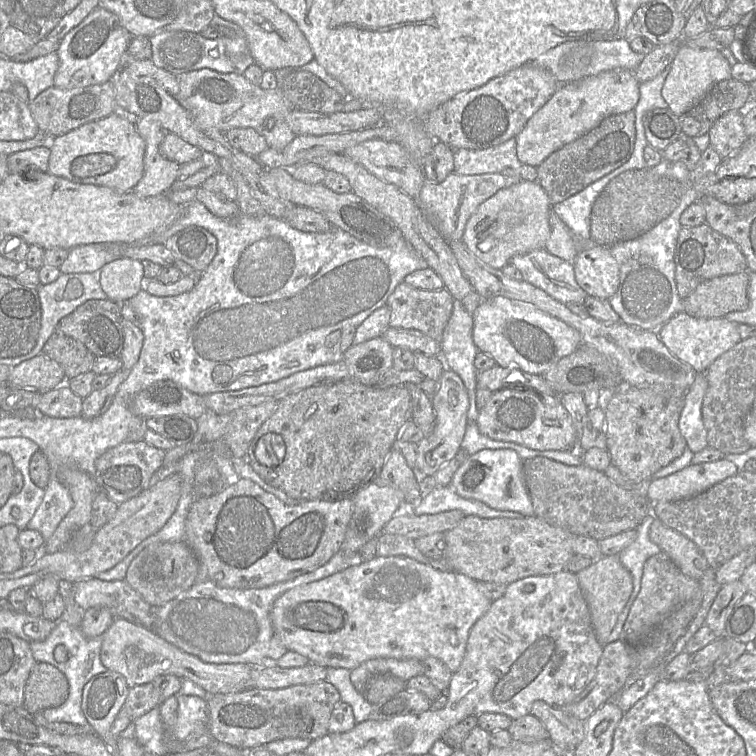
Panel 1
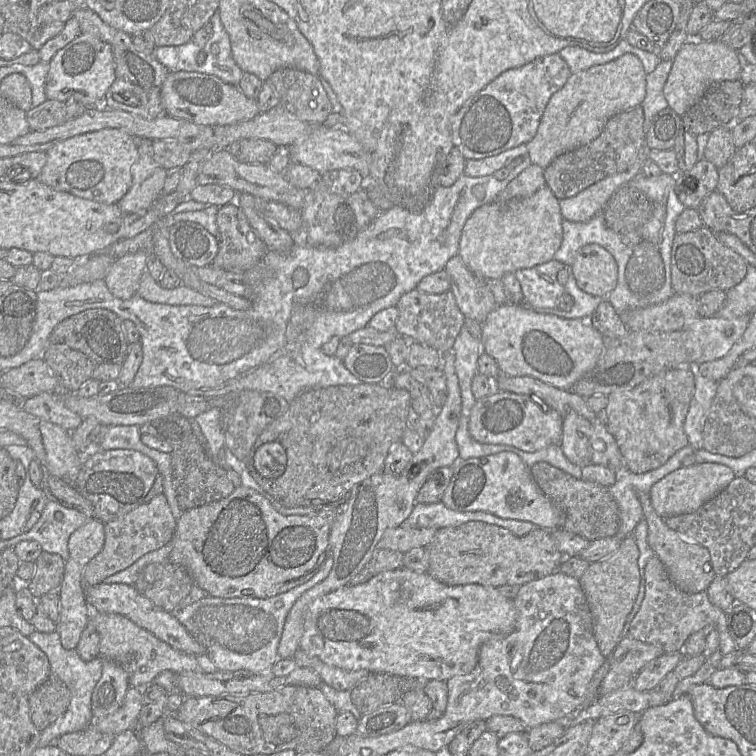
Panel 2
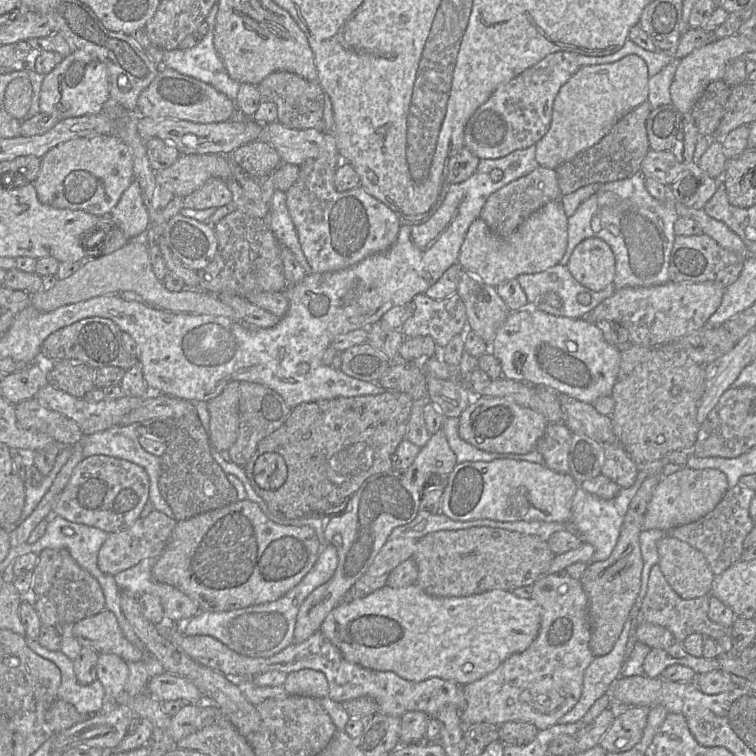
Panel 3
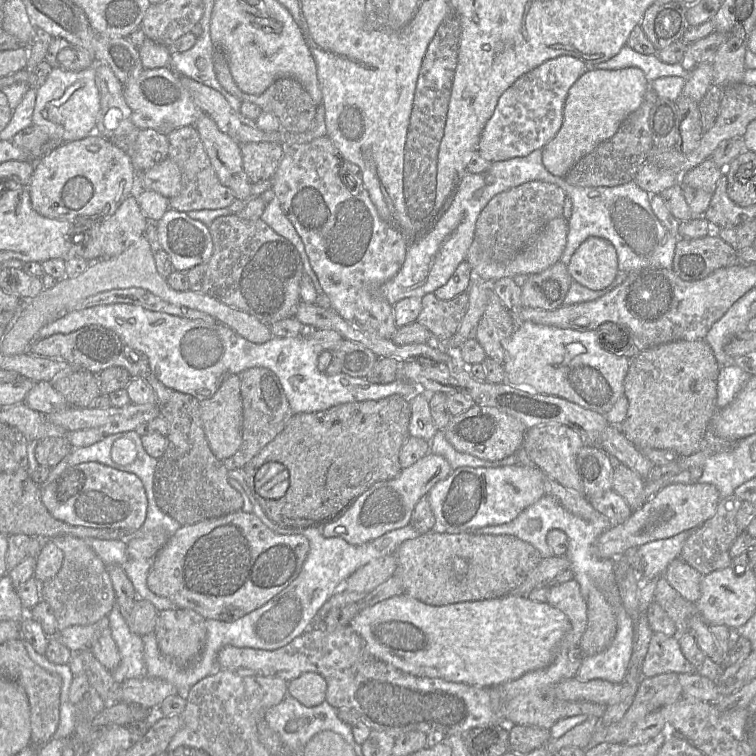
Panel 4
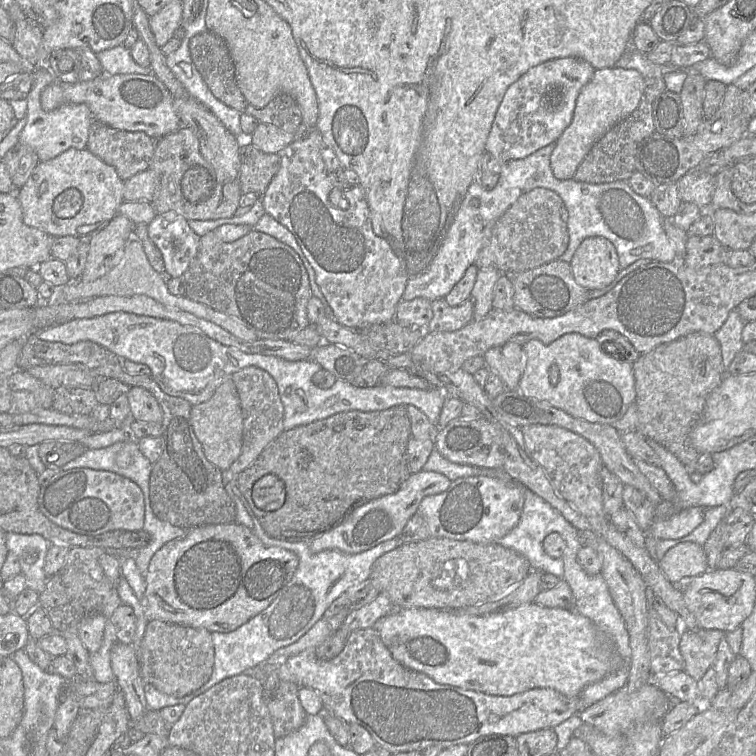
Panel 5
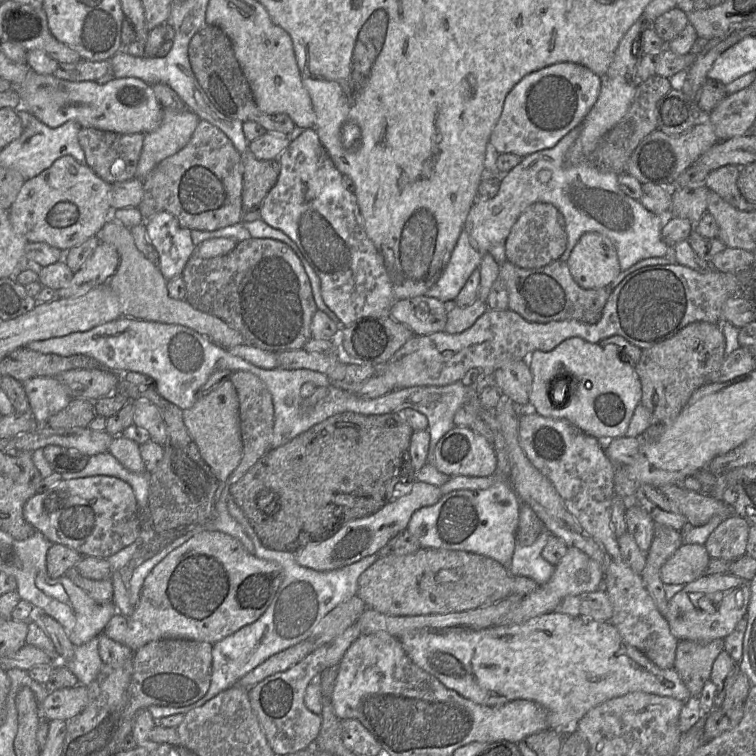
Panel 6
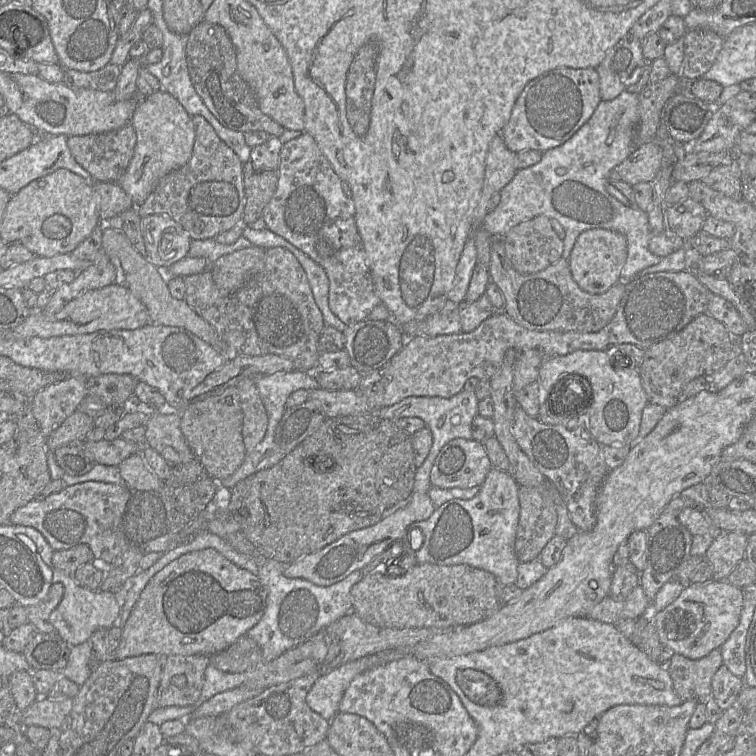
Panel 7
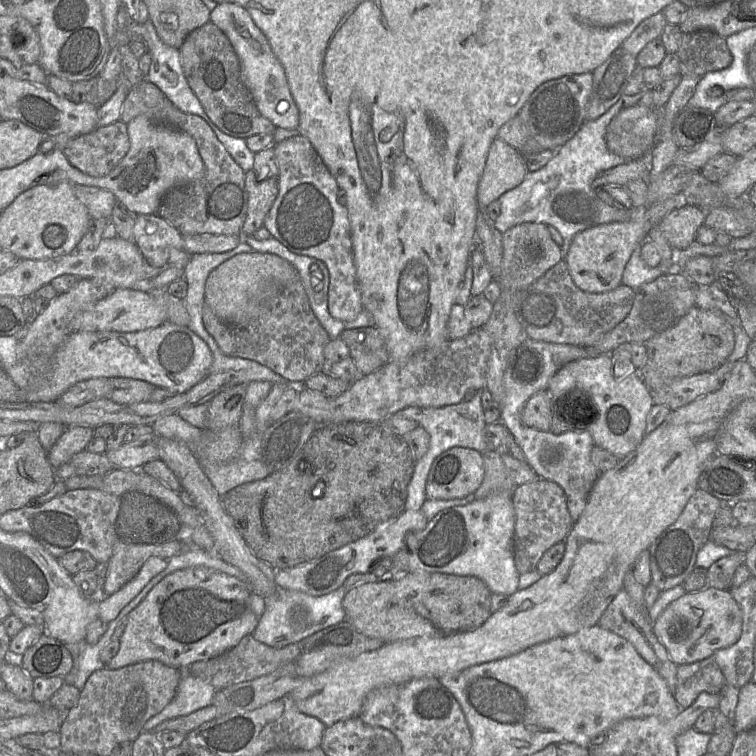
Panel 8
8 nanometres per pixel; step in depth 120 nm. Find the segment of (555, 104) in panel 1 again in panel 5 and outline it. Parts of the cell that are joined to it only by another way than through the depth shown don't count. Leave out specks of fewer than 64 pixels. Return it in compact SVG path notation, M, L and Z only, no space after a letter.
M617 67L595 69L591 80L577 97L571 124L555 142L555 148L550 155L553 175L559 180L573 178L593 145L638 107L643 91L644 78L635 69Z

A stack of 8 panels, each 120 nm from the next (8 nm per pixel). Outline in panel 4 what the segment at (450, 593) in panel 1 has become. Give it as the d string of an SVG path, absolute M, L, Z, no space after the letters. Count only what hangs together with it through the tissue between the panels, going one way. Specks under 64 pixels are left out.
M403 593L363 609L352 619L349 626L364 639L372 655L403 672L414 676L441 678L446 681L464 683L477 687L496 687L505 682L517 679L527 672L548 666L554 659L560 641L570 629L570 621L564 612L551 606L549 603L533 601L527 596L517 593L510 593L501 597L485 600L447 604L444 606L428 605Z

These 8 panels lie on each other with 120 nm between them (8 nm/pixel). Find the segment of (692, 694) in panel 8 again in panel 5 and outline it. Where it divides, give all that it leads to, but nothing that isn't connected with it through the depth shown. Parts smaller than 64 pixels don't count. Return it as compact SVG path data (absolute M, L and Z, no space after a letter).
M682 629L679 648L685 661L684 671L694 680L700 681L706 671L713 667L719 643L725 637L725 634L717 629L698 629L693 631Z

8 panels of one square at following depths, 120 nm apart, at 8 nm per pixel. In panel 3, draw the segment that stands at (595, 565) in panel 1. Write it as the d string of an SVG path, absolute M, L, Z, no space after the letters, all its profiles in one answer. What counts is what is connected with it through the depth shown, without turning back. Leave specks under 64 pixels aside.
M651 475L643 481L630 502L613 552L604 561L589 562L580 578L589 603L591 620L589 646L595 657L604 656L612 650L640 591L643 559L639 536L647 505L661 478L661 475Z

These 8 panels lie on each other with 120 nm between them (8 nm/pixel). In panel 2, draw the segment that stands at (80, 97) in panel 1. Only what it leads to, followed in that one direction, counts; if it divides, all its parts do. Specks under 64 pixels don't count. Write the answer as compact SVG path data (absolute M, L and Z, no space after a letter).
M46 99L42 104L27 111L26 115L31 131L43 131L74 119L87 110L86 106L73 100Z

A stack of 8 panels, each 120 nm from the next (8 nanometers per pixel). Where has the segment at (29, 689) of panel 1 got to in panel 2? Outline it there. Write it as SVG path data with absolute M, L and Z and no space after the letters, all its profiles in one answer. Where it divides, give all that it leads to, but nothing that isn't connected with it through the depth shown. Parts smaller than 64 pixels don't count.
M52 674L29 697L30 717L42 731L62 717L71 702L71 693L65 683Z

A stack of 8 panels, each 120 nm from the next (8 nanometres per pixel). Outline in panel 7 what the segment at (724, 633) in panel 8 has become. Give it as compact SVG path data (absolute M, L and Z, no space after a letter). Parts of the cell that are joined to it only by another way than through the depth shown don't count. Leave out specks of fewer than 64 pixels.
M711 580L701 584L690 583L680 596L662 611L651 612L651 620L666 651L698 660L727 641L740 622L742 609L741 588L727 580Z

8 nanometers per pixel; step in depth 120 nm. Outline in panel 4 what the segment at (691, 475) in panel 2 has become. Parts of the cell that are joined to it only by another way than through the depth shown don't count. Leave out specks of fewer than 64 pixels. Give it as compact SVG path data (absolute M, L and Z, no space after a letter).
M708 483L669 484L658 491L645 504L632 512L623 523L612 525L596 541L596 554L604 559L616 559L629 548L673 537L684 531L696 529L712 518L720 501L717 488Z

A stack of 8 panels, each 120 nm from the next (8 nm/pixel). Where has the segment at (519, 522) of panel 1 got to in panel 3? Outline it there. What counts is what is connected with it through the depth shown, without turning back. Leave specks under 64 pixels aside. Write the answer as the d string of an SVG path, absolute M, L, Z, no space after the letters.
M477 526L461 530L440 530L420 538L413 559L418 568L417 584L435 597L463 597L490 590L507 590L533 585L547 571L555 557L548 541L538 536L502 528Z

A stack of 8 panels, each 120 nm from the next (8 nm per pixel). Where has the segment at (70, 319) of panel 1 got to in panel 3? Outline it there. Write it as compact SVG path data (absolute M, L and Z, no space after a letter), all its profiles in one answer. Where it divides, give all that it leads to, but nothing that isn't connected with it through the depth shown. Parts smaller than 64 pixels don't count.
M88 317L50 334L42 343L39 360L53 363L58 360L78 360L94 368L117 366L128 370L139 362L123 345L122 331L111 319Z

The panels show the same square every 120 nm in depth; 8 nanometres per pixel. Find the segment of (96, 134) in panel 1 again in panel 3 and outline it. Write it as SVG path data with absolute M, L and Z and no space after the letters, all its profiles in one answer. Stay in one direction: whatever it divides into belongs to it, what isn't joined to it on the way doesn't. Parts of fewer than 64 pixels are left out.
M98 134L71 139L50 149L41 158L40 171L33 184L43 204L58 209L83 210L102 217L109 215L133 179L133 160L128 146L116 135Z

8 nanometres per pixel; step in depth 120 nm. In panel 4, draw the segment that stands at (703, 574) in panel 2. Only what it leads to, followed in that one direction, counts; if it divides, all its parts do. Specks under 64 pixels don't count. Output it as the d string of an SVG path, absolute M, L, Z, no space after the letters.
M676 558L667 566L664 576L669 584L687 601L696 603L701 596L702 575L682 558Z

